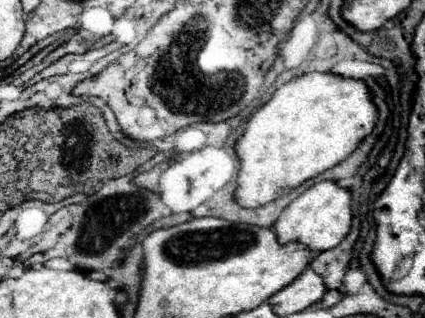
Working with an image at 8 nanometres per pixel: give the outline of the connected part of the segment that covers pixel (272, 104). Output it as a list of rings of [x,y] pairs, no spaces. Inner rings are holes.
[[[306,73],[294,81],[284,83],[268,103],[264,103],[246,123],[242,137],[236,141],[234,151],[240,159],[238,187],[234,191],[234,201],[240,207],[262,207],[276,201],[288,191],[296,189],[304,181],[320,175],[322,171],[338,165],[346,159],[358,143],[372,133],[376,123],[376,107],[368,95],[364,81],[342,79],[332,73]]]

